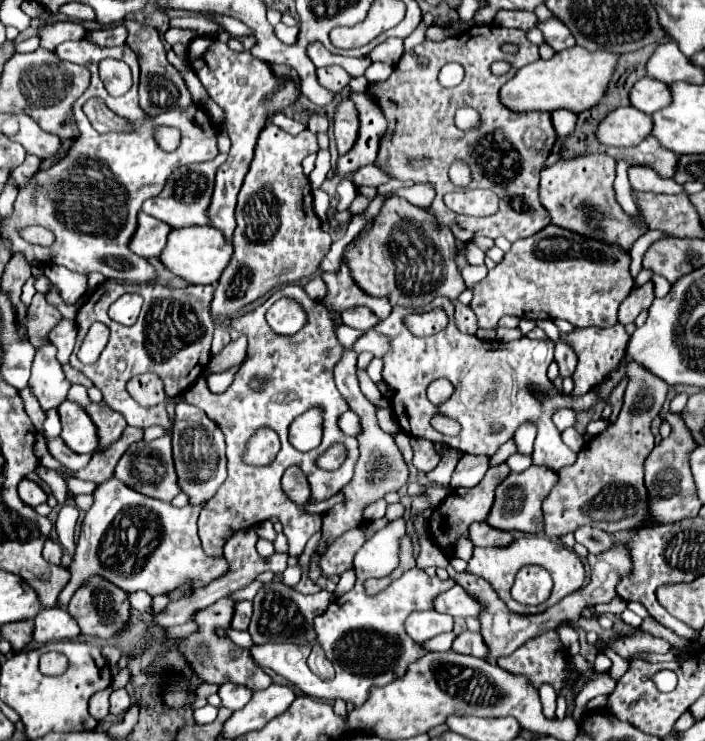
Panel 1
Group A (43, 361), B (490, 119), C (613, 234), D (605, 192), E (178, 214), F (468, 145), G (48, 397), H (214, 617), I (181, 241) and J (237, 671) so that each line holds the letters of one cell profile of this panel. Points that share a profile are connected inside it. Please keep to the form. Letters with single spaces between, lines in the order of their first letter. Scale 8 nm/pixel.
A G
B F
C D
E
H J
I

